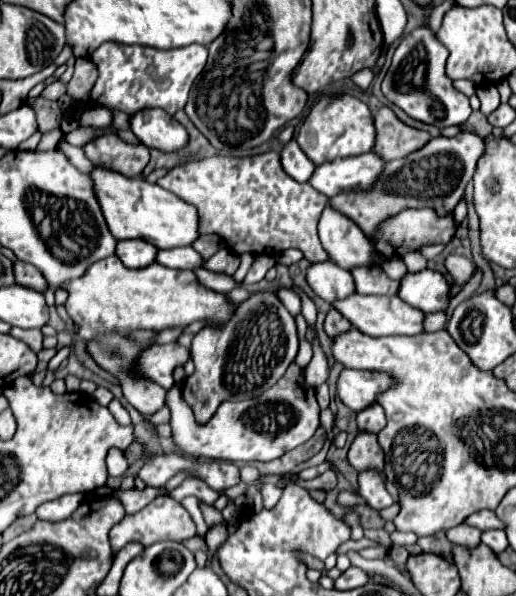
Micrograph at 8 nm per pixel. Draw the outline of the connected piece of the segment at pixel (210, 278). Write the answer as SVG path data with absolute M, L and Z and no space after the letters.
M201 268L201 270L197 270L195 274L197 274L197 278L199 278L199 282L201 282L203 286L207 286L207 288L211 288L211 290L215 290L215 292L225 292L225 294L229 294L233 288L239 286L239 282L237 282L233 276L229 276L229 274L211 272L211 270L207 270L207 268Z

